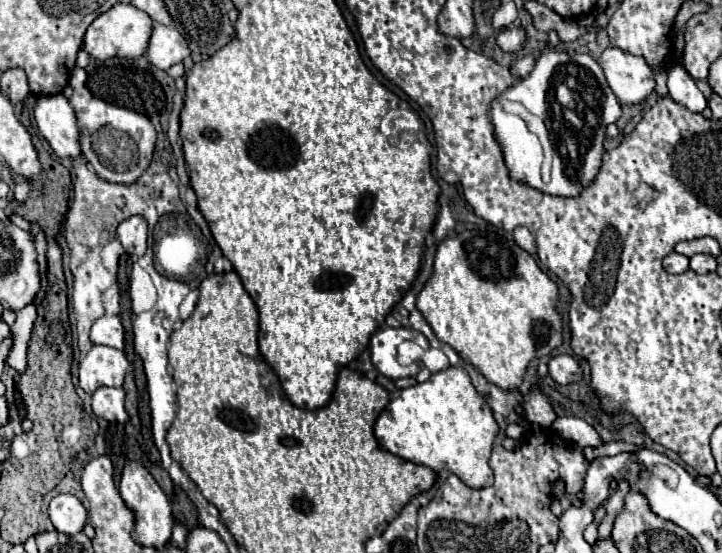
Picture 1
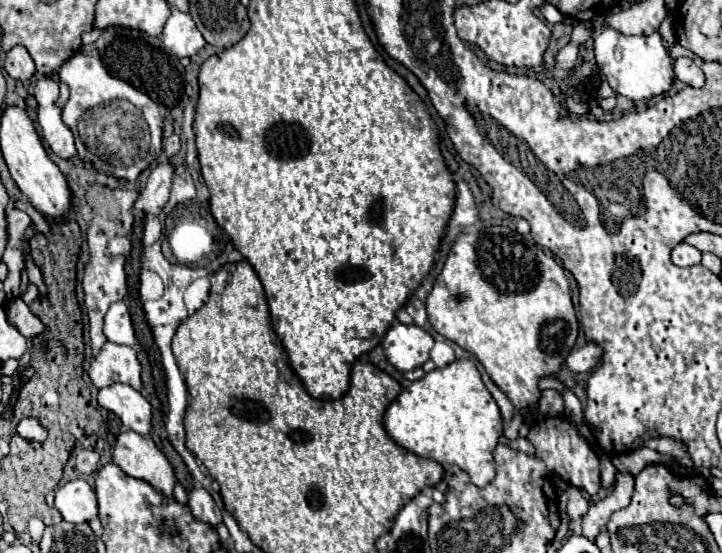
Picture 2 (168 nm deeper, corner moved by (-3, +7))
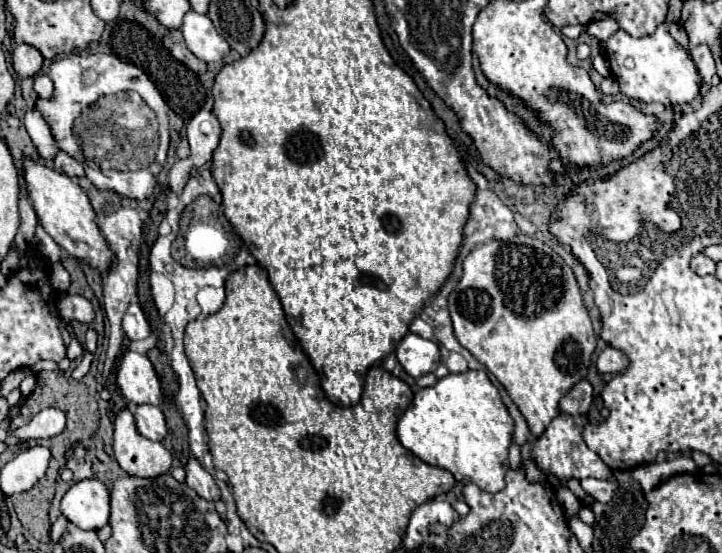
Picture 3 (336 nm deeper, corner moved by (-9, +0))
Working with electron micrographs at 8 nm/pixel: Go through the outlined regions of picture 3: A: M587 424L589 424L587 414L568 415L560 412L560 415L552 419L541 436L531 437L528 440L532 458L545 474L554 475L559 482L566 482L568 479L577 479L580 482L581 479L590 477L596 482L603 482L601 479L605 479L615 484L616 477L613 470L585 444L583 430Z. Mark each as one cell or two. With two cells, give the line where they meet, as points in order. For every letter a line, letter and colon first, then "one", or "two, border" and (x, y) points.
A: one

